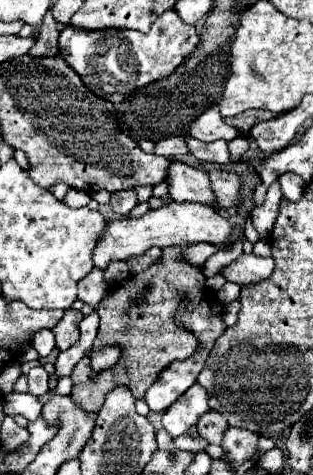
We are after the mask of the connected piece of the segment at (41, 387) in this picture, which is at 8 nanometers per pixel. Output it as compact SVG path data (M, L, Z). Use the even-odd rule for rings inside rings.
M42 365L30 369L28 373L28 393L30 395L44 395L48 391L48 373Z

